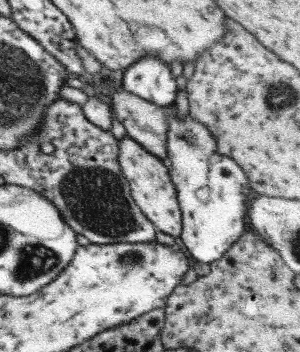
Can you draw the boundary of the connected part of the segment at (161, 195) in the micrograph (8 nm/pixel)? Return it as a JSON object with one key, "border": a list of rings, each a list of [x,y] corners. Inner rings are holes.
{"border":[[[128,135],[117,140],[117,163],[122,176],[128,181],[129,191],[140,213],[150,221],[156,229],[164,234],[176,237],[181,233],[181,213],[176,200],[176,193],[168,176],[168,169],[163,162],[131,140]]]}

